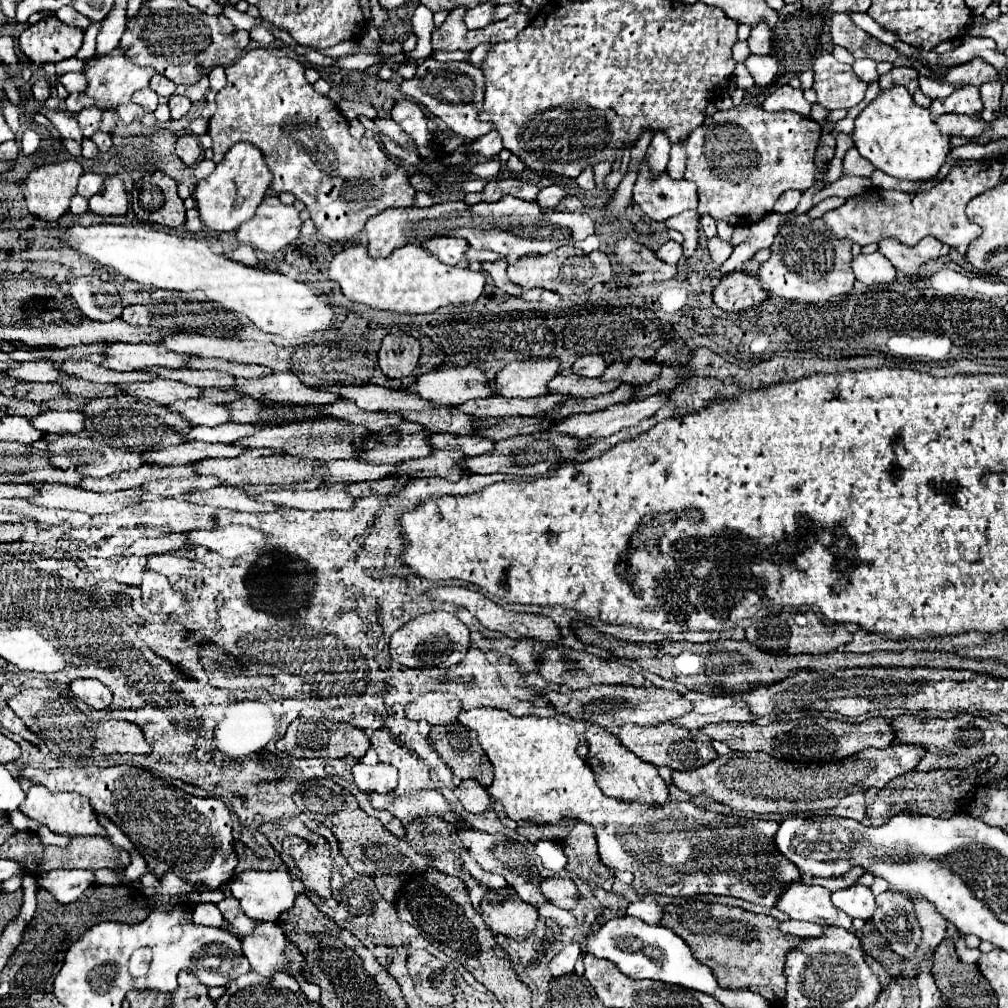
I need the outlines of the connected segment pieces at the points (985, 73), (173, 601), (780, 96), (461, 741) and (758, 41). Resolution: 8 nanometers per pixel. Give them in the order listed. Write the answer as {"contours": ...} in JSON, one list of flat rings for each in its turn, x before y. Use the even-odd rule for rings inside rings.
{"contours":[[[973,58,971,62,965,62,961,66,955,66,953,70,949,70,949,74,945,74,945,78,933,78,933,80,943,82,943,84,981,86,983,82,997,80,997,70,991,64,987,64,983,58]],[[143,570,143,580,141,580,141,592,145,602,149,604,147,608,151,612,163,612,163,614,185,614,187,606,183,600,177,598,177,594,171,590,169,582,165,576,153,572,153,570]],[[789,84,777,86,767,96,767,100,763,102,763,108,769,110,769,112,791,110,791,112,797,112,801,116,809,116,809,112,811,112,811,104,803,98,803,90,801,88,791,88]],[[461,724,437,726,431,728,429,740,455,776,463,780,473,778,481,786,489,786,493,782,493,766,481,750,473,730]],[[757,22,757,26,751,26,751,36,747,42,749,42,749,48,753,54,769,54,771,28,765,26,765,22]]]}

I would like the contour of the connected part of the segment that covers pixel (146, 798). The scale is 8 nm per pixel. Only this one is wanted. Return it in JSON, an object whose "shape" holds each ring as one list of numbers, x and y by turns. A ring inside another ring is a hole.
{"shape":[[137,766,111,768,21,768,21,778,57,792,87,796,97,814,105,814,135,844,153,874,173,872,187,882,219,888,233,878,237,856,233,852,231,814,219,798,197,798,167,780]]}

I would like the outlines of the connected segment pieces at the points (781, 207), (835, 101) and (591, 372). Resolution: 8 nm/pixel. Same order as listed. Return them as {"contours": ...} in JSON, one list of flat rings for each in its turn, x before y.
{"contours":[[[789,190,789,192,781,194,781,198,773,206,773,212,779,212,779,214,793,212,797,208,797,204,799,204,799,198,801,198,799,190]],[[831,52,821,54,813,66,817,104,827,110,857,106,867,90,867,84,853,72,849,64,835,60]],[[583,354,575,360,573,364,573,372,581,374,581,376,589,376,589,378,597,378,605,372,607,362,603,358,603,354]]]}

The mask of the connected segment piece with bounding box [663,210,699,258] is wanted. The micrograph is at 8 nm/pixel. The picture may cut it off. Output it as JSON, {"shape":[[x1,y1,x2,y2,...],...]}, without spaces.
{"shape":[[685,210,673,218,667,218,663,222,667,228,675,228,685,236,683,240,683,252,685,258,693,256,693,250,697,248,697,232,699,232,699,212,697,210]]}

